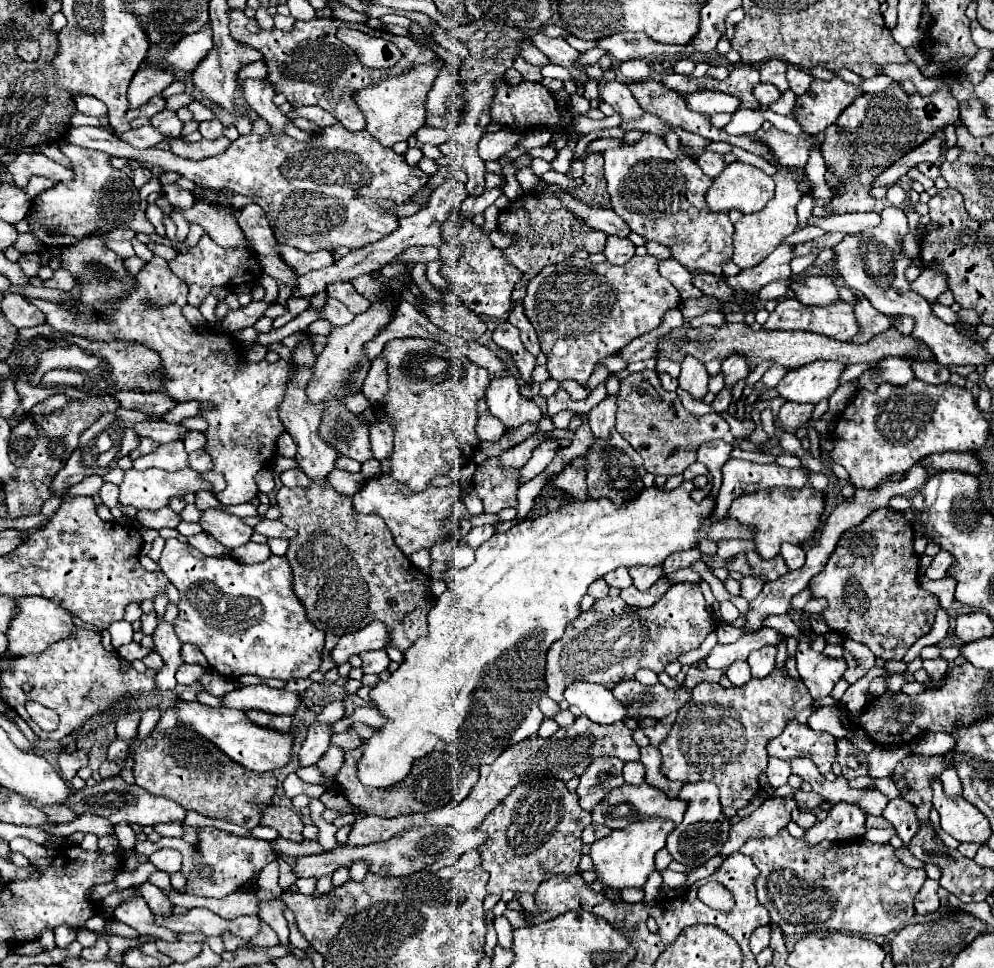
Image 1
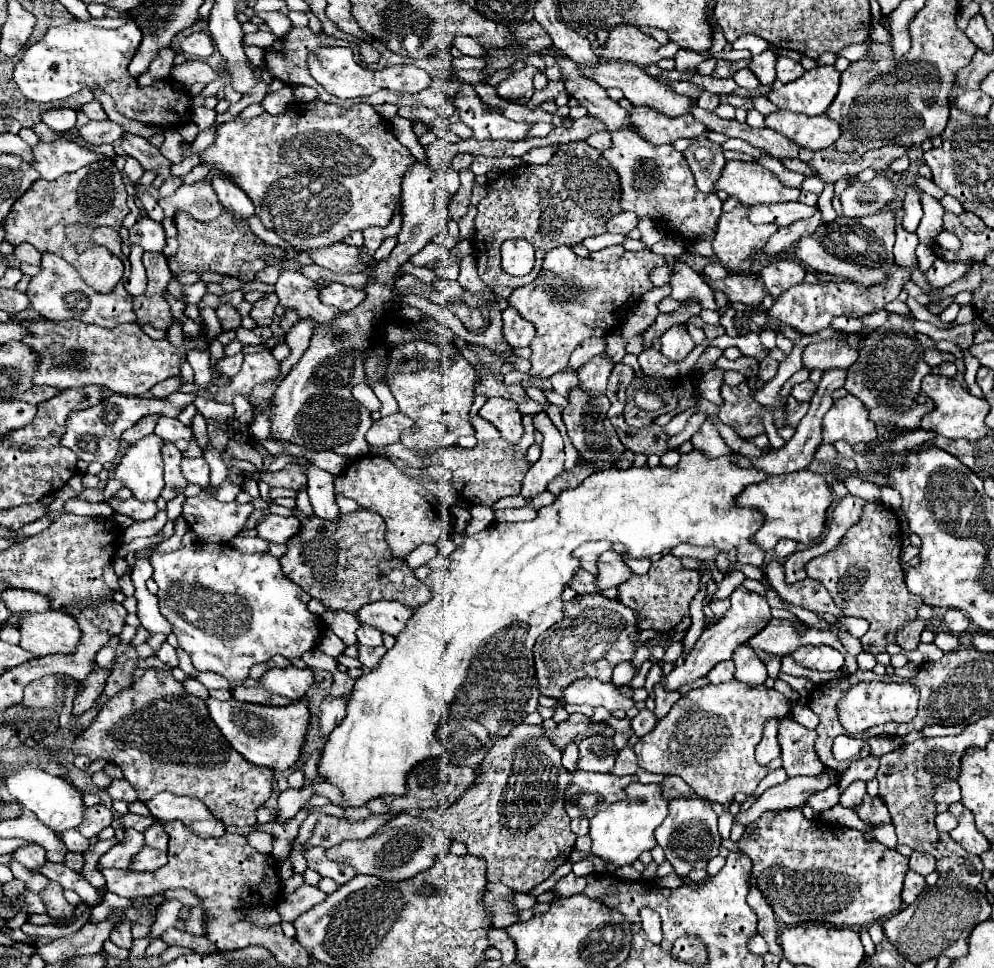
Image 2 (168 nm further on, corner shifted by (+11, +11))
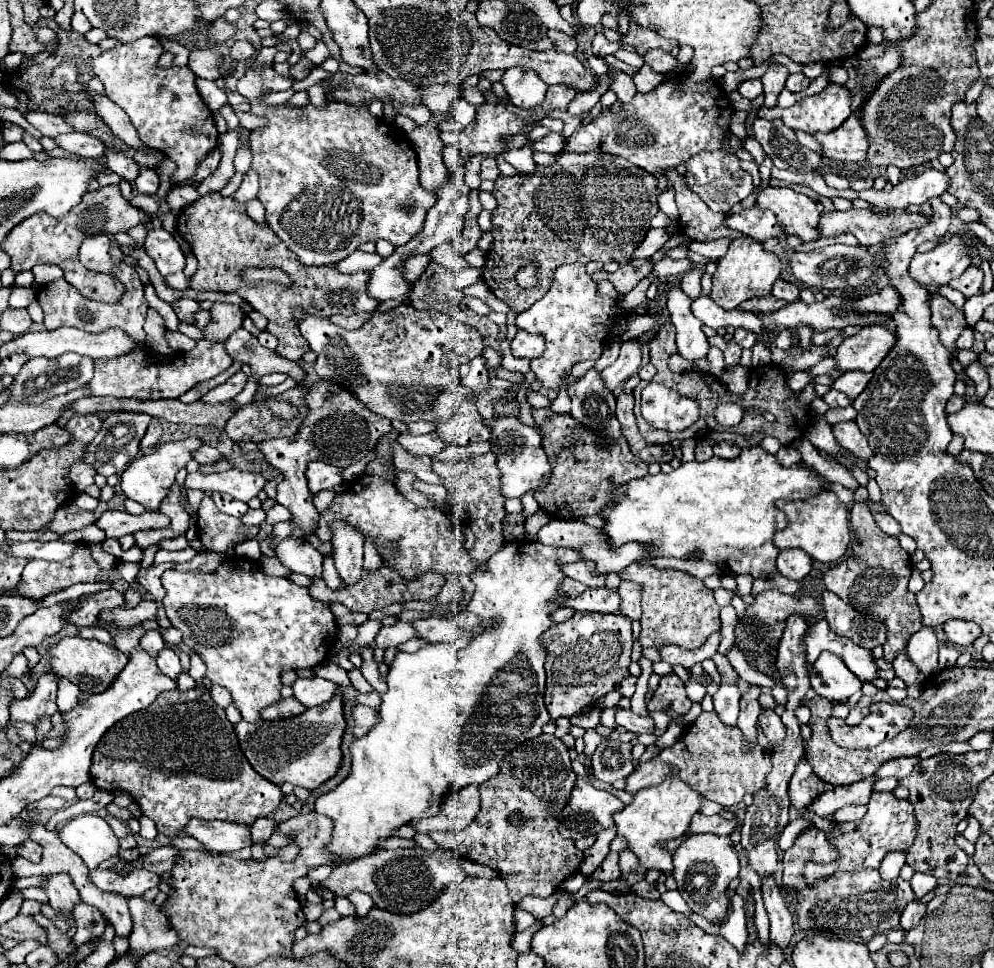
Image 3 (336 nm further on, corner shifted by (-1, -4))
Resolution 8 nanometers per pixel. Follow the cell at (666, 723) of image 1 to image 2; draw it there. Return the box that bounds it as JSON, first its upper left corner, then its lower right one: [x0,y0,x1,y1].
[655,688,679,718]

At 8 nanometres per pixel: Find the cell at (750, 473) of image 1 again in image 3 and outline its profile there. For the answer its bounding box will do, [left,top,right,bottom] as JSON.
[833,371,873,399]

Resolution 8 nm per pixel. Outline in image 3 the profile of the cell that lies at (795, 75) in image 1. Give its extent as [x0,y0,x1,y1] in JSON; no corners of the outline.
[785,73,811,93]

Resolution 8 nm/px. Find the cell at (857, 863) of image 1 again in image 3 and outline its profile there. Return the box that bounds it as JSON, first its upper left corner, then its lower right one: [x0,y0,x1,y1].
[783,827,915,943]

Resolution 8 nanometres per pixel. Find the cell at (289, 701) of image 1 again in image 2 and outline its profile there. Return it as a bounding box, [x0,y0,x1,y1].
[259,666,313,700]

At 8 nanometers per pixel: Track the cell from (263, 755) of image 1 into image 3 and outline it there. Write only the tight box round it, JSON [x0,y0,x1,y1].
[235,695,345,791]

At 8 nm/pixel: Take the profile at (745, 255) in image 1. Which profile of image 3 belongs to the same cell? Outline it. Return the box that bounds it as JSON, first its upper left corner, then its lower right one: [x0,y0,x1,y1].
[711,237,779,309]

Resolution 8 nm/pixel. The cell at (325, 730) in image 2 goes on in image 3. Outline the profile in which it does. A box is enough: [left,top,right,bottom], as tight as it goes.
[353,705,379,737]

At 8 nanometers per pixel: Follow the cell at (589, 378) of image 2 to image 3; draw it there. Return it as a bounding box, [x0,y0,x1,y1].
[601,339,643,391]

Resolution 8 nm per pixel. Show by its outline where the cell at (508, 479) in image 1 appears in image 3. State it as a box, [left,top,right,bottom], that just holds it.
[433,451,505,563]

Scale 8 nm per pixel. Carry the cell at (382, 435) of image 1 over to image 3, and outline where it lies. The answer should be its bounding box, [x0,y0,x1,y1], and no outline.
[397,431,445,457]

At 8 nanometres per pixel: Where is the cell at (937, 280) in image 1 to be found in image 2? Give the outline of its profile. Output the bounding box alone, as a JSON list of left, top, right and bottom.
[925,258,967,288]

